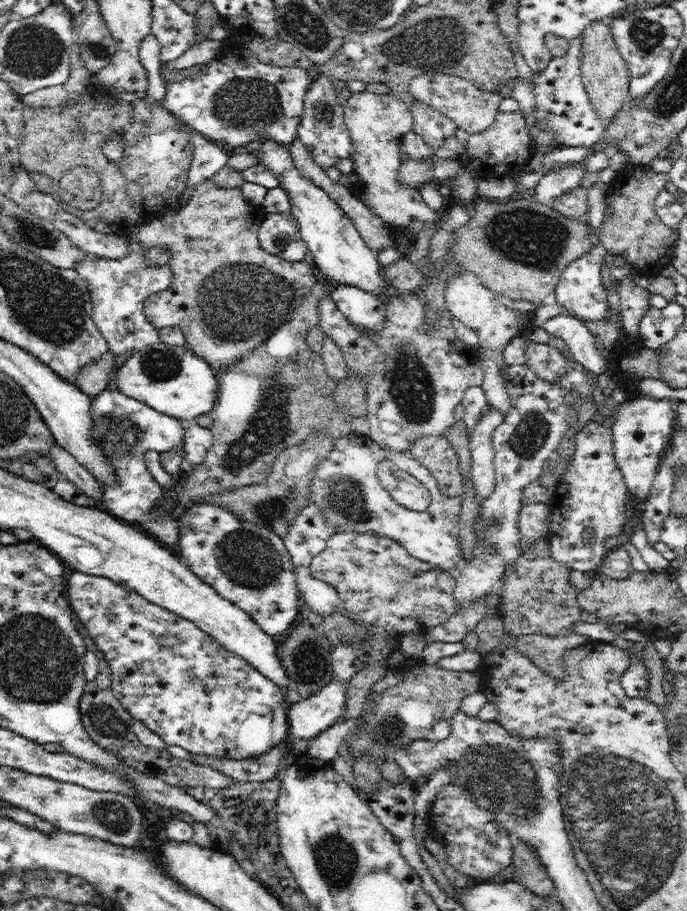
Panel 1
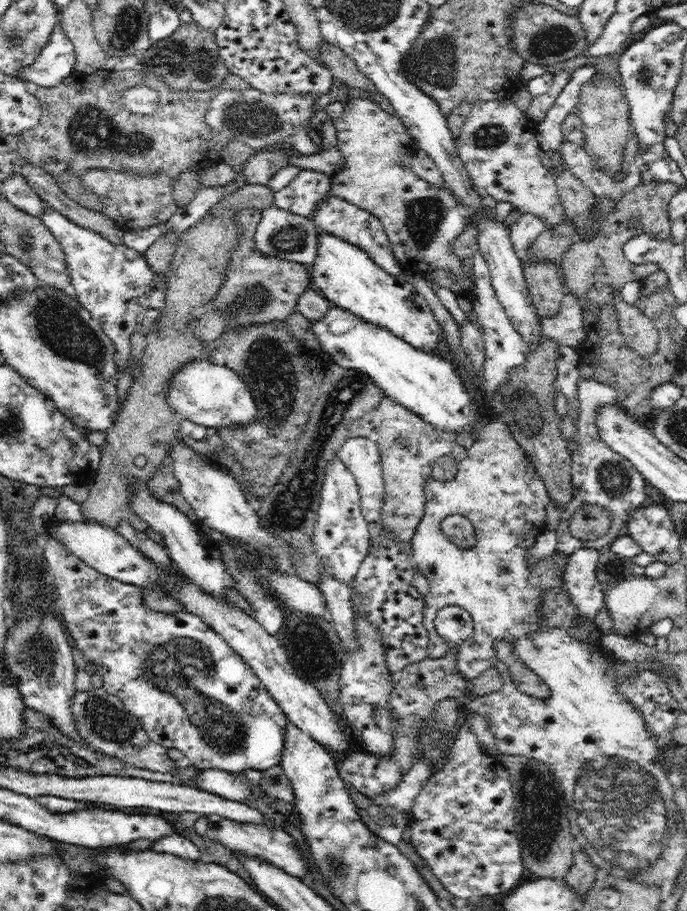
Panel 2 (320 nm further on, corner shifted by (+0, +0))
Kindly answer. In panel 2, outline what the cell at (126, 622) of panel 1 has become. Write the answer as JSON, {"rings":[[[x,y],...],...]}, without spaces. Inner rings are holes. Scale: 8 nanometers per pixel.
{"rings":[[[50,537],[43,546],[43,555],[48,562],[48,570],[54,574],[55,585],[53,593],[62,608],[59,609],[64,627],[68,632],[68,636],[72,644],[77,648],[88,660],[96,666],[98,674],[103,680],[103,687],[106,692],[117,696],[129,713],[134,715],[146,734],[154,742],[169,748],[177,748],[185,755],[185,762],[194,765],[199,771],[204,769],[218,769],[233,773],[244,772],[244,770],[268,770],[272,766],[281,764],[281,754],[283,751],[285,732],[288,729],[288,718],[278,703],[272,698],[268,689],[262,684],[262,681],[256,676],[252,667],[242,659],[232,648],[216,633],[212,631],[212,627],[204,623],[198,616],[188,612],[180,612],[177,614],[154,612],[144,603],[144,593],[142,588],[132,584],[125,584],[116,579],[110,578],[105,574],[91,568],[82,559],[76,555],[72,555],[66,545],[58,543],[54,537]]]}

